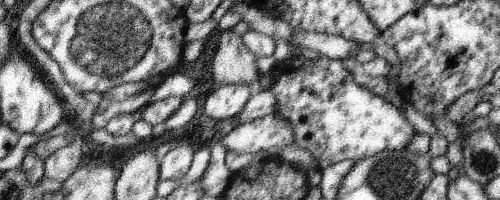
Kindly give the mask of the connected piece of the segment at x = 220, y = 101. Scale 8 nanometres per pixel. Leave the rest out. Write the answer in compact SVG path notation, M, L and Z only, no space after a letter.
M219 85L203 102L203 114L213 120L225 120L239 114L249 96L247 85Z

